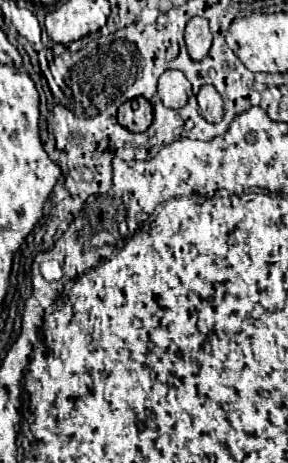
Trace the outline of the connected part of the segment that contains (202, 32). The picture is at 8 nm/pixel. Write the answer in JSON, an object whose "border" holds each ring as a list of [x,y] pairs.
{"border":[[[193,17],[187,27],[185,27],[185,45],[189,51],[189,57],[197,63],[201,61],[211,47],[211,31],[209,31],[209,21],[203,17]]]}

